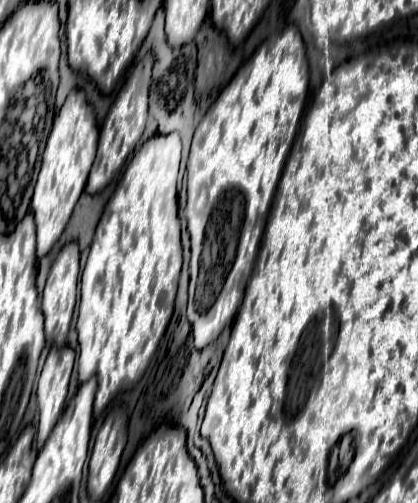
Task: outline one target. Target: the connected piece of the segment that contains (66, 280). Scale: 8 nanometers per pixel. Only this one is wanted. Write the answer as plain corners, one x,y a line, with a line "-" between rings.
77,241
67,243
55,257
47,285
43,291
43,315
45,315
45,335
47,341
61,347
67,341
67,331
71,325
73,309
75,309
75,297
77,297
77,279
79,279
79,245

